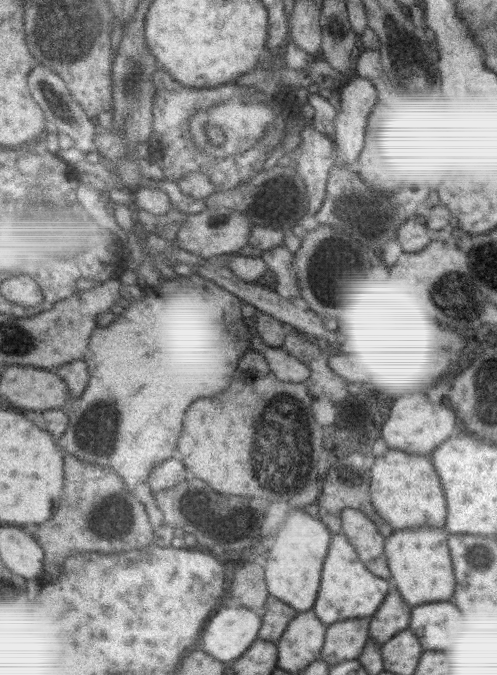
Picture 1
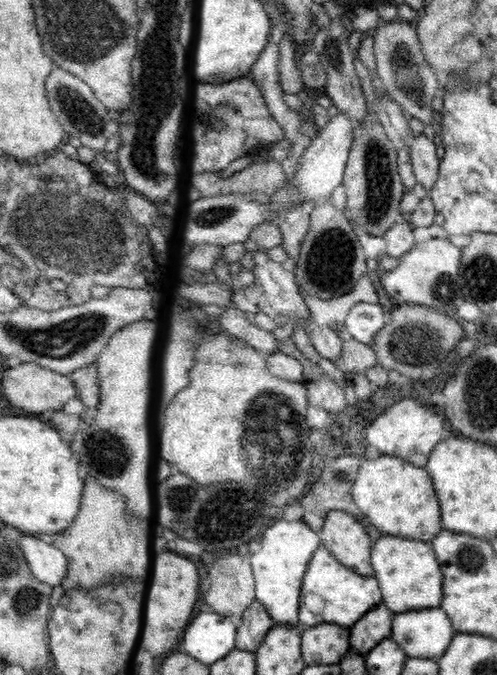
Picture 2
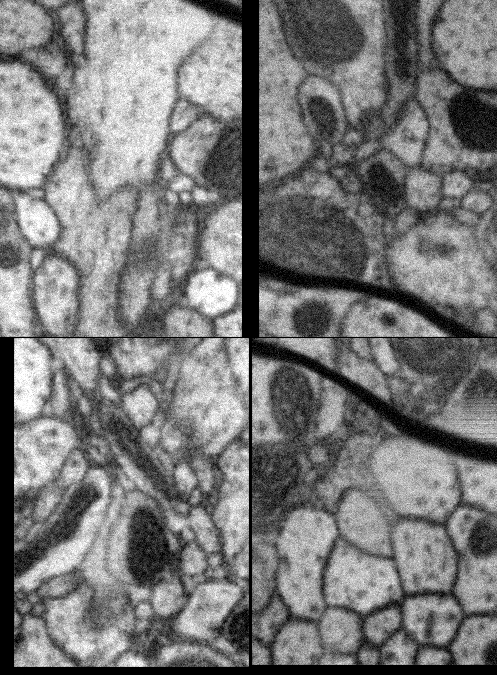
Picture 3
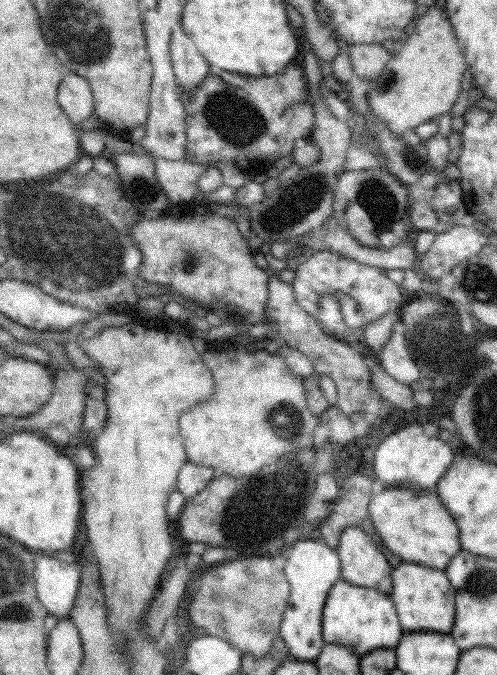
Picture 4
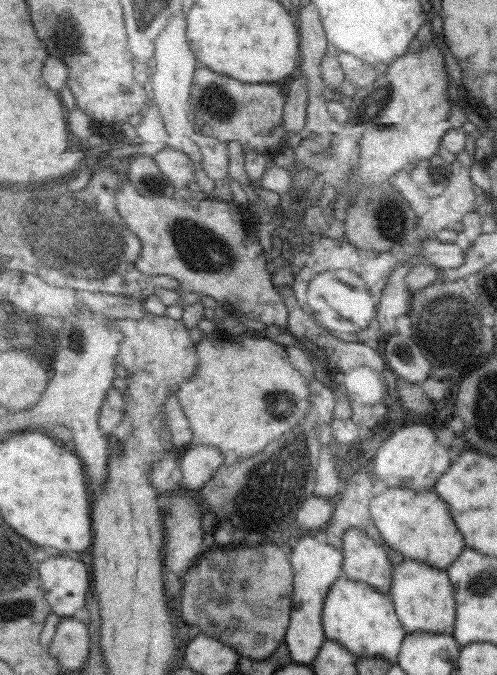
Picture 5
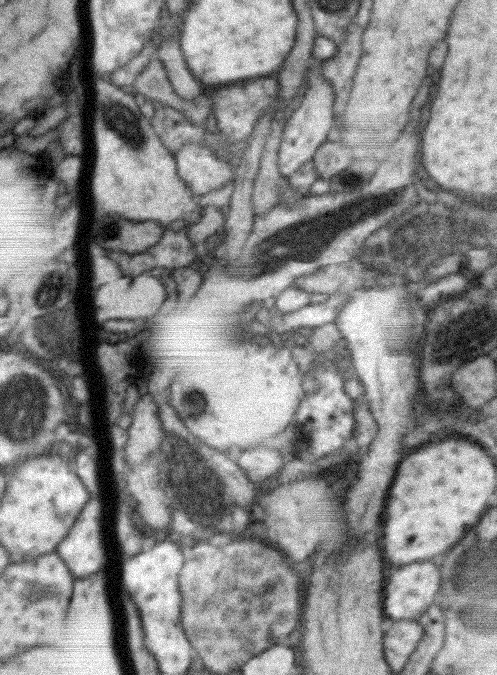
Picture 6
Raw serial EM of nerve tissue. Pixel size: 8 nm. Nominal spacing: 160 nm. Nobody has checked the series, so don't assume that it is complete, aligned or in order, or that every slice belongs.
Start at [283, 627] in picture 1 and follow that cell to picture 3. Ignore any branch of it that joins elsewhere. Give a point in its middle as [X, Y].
[264, 626]

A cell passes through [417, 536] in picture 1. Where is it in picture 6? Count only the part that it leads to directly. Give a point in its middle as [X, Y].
[97, 605]

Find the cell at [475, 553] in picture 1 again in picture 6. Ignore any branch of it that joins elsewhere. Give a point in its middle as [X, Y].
[29, 602]

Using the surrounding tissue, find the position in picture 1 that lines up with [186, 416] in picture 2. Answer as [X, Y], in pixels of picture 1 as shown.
[209, 420]

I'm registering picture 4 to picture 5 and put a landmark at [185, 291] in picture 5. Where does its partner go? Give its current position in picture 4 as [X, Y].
[183, 300]

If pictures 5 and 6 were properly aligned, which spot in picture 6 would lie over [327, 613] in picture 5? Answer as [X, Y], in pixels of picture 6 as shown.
[141, 617]

